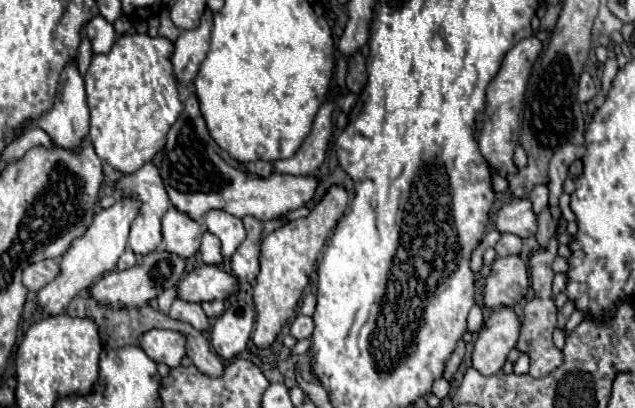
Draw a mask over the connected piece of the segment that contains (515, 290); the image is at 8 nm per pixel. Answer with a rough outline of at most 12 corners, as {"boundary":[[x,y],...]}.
{"boundary":[[522,256],[496,258],[484,306],[514,306],[530,288]]}

